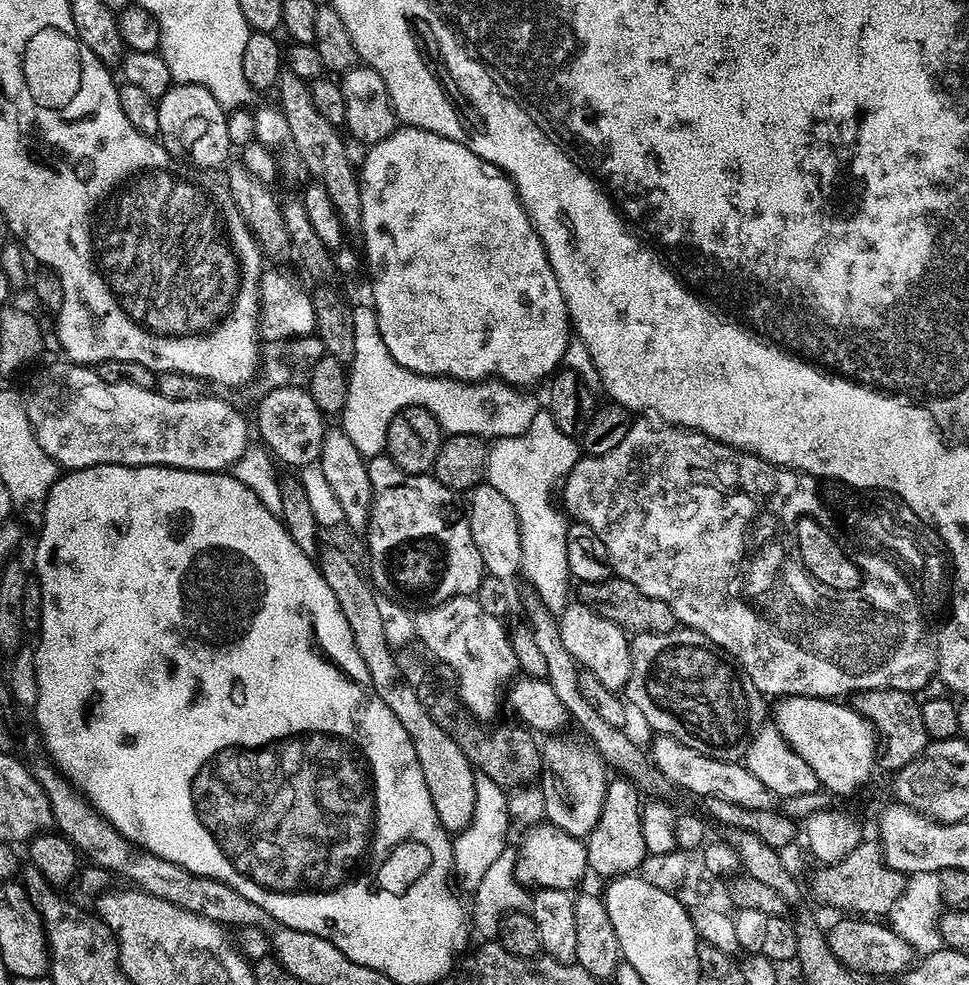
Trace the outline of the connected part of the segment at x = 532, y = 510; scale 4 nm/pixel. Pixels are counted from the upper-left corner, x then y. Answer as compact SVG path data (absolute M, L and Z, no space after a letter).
M546 410L537 411L534 422L530 422L522 434L499 437L488 449L487 483L492 484L494 490L499 490L509 500L510 506L514 506L514 514L518 514L522 534L520 572L532 583L534 595L556 618L564 613L564 608L570 603L570 573L566 562L569 521L558 504L556 509L551 492L555 488L557 491L558 485L580 461L581 455L579 443L573 437L562 434Z

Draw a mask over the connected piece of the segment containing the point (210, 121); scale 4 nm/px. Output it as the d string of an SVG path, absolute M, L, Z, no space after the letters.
M173 83L172 88L166 90L166 94L158 100L158 126L160 127L158 139L171 156L187 158L197 168L219 169L229 159L228 151L232 152L234 148L227 134L228 115L229 113L218 102L218 98L210 94L210 90L197 84Z

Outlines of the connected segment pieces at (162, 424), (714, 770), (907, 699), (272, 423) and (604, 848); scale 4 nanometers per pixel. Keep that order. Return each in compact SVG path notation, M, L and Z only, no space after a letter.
M63 362L64 364L52 364L49 368L44 368L32 381L28 384L28 393L22 396L22 403L26 414L30 418L30 426L34 430L34 434L38 438L38 442L42 446L42 450L46 450L46 454L52 460L56 461L57 465L64 470L75 470L77 468L98 468L102 464L129 464L131 468L141 468L143 464L159 464L166 468L188 468L192 472L222 472L231 469L232 465L236 464L239 459L242 458L243 454L250 447L250 441L248 441L248 428L250 432L250 424L244 421L244 416L235 408L232 404L227 404L224 400L219 400L216 396L208 396L208 394L202 394L198 398L194 398L193 401L171 401L167 398L162 398L160 393L150 388L143 388L142 386L134 386L133 384L115 384L114 382L102 382L102 378L98 378L95 367L85 366L83 364L78 364L75 362Z
M657 735L655 739L652 752L650 748L650 760L669 785L677 784L682 791L697 798L717 796L725 802L734 802L734 806L746 806L750 810L773 811L777 807L778 797L766 790L766 786L762 786L762 782L758 782L758 778L754 778L754 774L750 774L743 763L726 762L698 754L698 750L690 750L686 742L678 742L678 738Z
M883 688L859 693L855 700L856 711L872 725L876 733L879 748L878 764L881 769L889 768L889 773L895 774L910 762L914 762L914 758L921 756L930 739L926 726L923 725L921 701L913 693Z
M287 386L284 388L271 389L269 392L260 396L260 405L256 408L256 424L254 420L254 428L260 431L263 447L272 453L273 457L281 465L289 464L294 470L301 470L308 464L314 464L319 461L320 451L324 448L326 439L326 427L324 428L324 420L326 413L318 410L318 406L314 402L314 398L310 398L307 387Z
M609 779L606 798L602 802L602 814L594 830L590 830L590 834L583 841L589 873L597 872L598 875L604 876L603 878L626 876L635 873L639 869L636 867L644 859L649 859L646 838L642 838L641 807L642 793L630 779Z

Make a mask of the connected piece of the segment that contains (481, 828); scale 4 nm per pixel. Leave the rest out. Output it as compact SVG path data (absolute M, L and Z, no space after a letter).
M477 775L473 820L468 828L457 833L452 840L452 871L461 893L475 894L478 890L486 869L498 859L498 854L502 854L504 848L509 847L508 828L510 821L505 789L499 788L490 778Z

